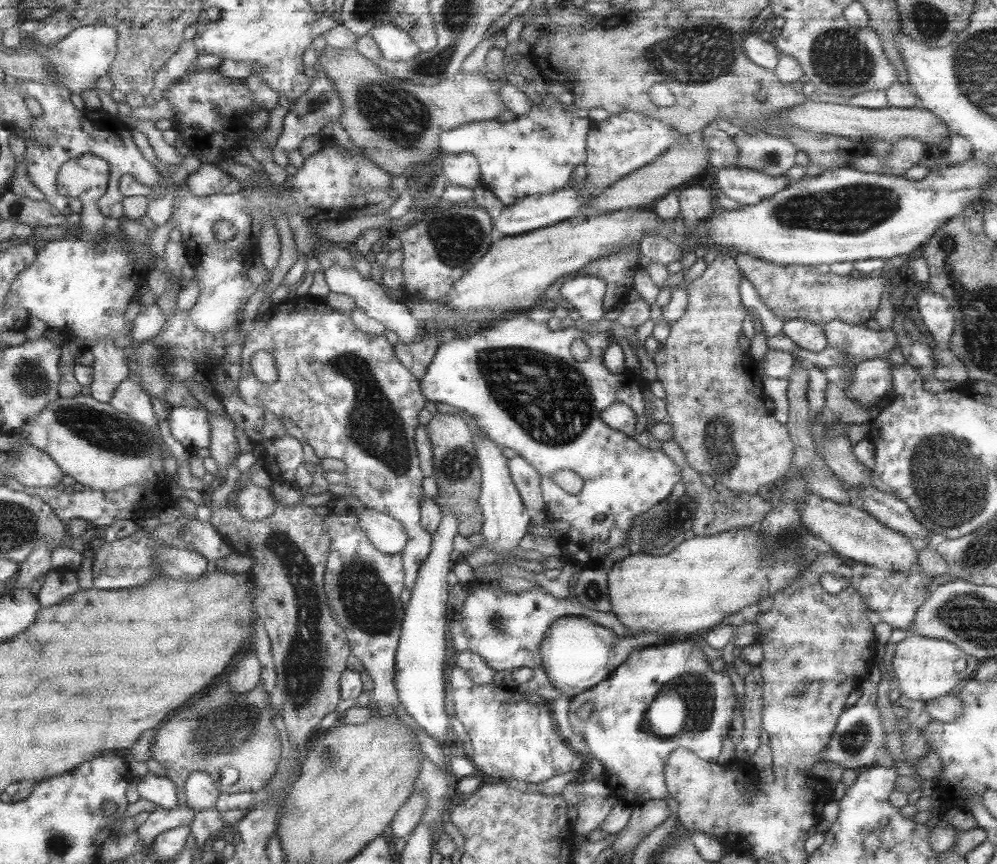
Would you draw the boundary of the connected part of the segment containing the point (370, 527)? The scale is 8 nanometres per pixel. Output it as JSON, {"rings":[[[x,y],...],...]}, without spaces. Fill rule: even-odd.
{"rings":[[[364,507],[357,514],[368,539],[381,552],[389,555],[402,554],[408,543],[408,532],[403,523],[389,514]]]}

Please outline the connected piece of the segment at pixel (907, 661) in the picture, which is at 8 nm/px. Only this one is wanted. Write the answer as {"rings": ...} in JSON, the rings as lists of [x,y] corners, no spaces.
{"rings":[[[908,633],[903,640],[895,644],[892,667],[895,686],[901,692],[901,699],[926,700],[945,696],[957,683],[963,683],[973,676],[978,659],[961,652],[957,646],[946,640],[917,636]]]}

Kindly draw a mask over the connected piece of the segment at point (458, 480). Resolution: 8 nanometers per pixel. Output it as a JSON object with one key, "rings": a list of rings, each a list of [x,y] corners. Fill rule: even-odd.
{"rings":[[[436,413],[426,426],[431,444],[433,446],[436,476],[435,480],[439,493],[435,498],[443,512],[455,512],[459,520],[460,534],[464,537],[471,536],[475,532],[482,532],[483,513],[479,498],[482,491],[482,468],[473,430],[469,428],[469,422],[459,414]]]}

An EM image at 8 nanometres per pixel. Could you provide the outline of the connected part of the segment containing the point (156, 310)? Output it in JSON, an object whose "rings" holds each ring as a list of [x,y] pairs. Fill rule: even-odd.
{"rings":[[[155,303],[142,306],[137,317],[132,320],[132,342],[134,345],[147,342],[150,344],[164,331],[168,318]]]}

